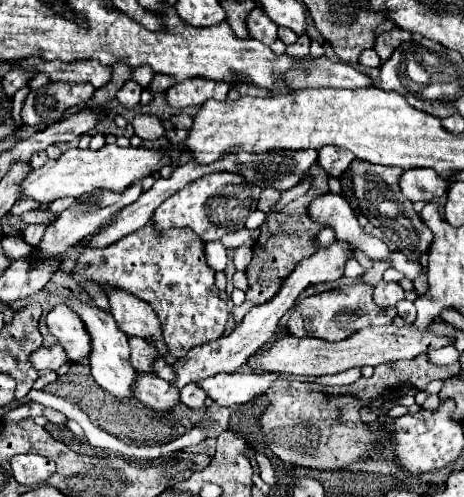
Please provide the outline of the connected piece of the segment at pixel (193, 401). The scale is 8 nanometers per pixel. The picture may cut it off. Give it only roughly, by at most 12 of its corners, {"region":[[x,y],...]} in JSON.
{"region":[[189,383],[181,389],[181,403],[191,409],[203,407],[207,395]]}

